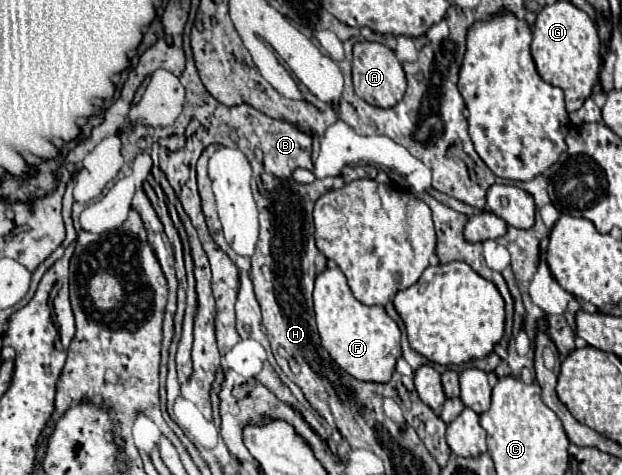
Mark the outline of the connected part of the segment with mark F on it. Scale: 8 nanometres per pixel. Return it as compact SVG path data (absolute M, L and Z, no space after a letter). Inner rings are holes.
M328 267L316 277L314 313L322 347L344 371L348 371L352 377L360 381L374 381L374 383L390 381L396 367L396 359L402 355L400 329L388 317L384 307L378 305L368 307L360 303L352 295L346 277L338 267Z

